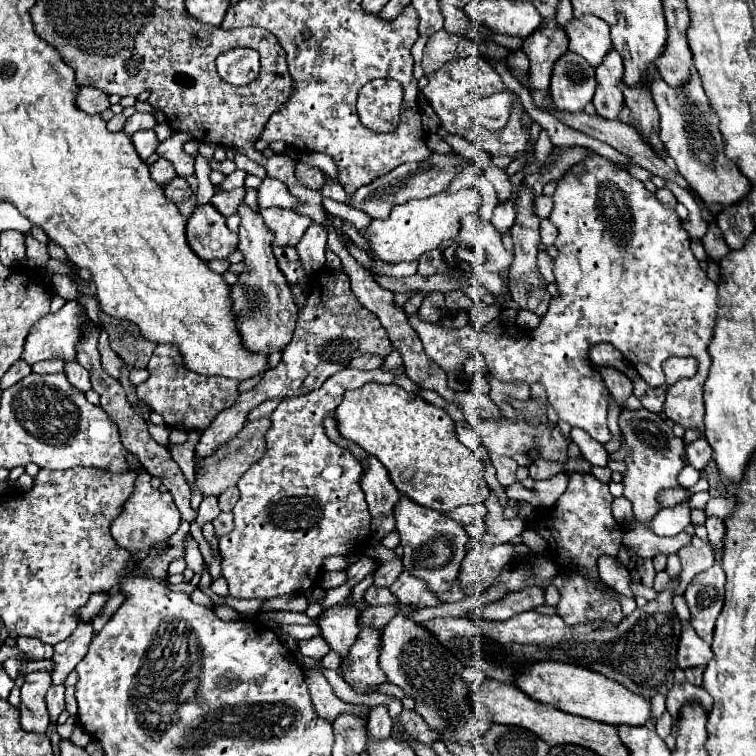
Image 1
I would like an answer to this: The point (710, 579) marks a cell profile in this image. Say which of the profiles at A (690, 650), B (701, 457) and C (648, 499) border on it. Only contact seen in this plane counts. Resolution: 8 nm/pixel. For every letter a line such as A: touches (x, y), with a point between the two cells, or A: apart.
A: touches (698, 635)
B: apart
C: apart

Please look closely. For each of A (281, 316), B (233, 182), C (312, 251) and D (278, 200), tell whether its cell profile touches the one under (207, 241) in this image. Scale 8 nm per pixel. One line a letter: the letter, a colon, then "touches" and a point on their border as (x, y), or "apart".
A: touches (238, 241)
B: apart
C: apart
D: apart

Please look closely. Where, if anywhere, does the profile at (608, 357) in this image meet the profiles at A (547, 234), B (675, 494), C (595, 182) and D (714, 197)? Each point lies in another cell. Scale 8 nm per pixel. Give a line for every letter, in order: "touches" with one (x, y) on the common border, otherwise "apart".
A: apart
B: apart
C: touches (617, 349)
D: apart

